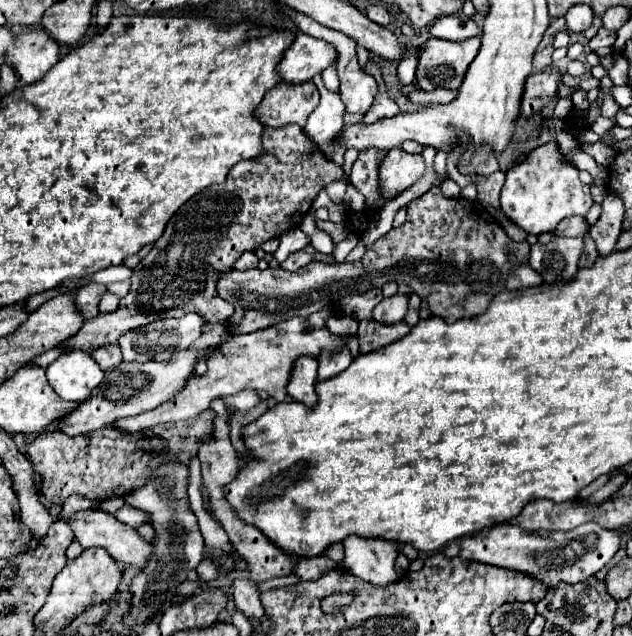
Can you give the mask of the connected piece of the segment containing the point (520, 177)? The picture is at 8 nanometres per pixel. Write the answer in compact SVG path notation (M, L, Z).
M548 142L532 150L520 164L506 172L506 184L500 196L502 212L516 222L528 234L544 234L566 216L584 216L592 206L590 186L584 186L578 178L578 170L560 160L558 144Z

